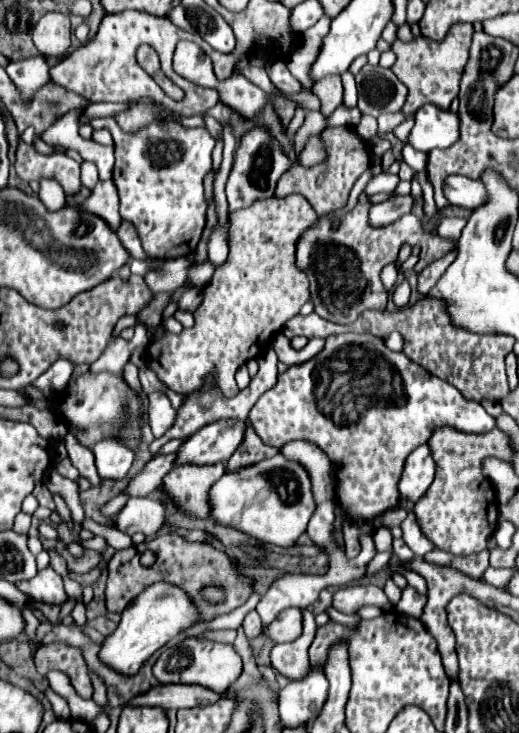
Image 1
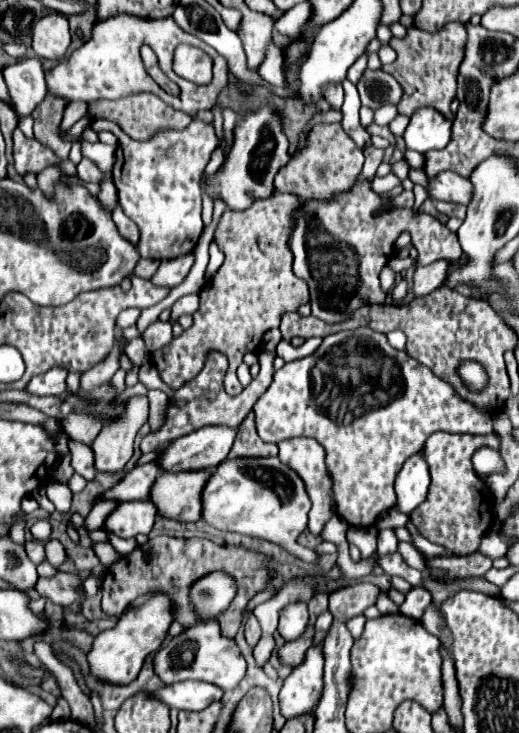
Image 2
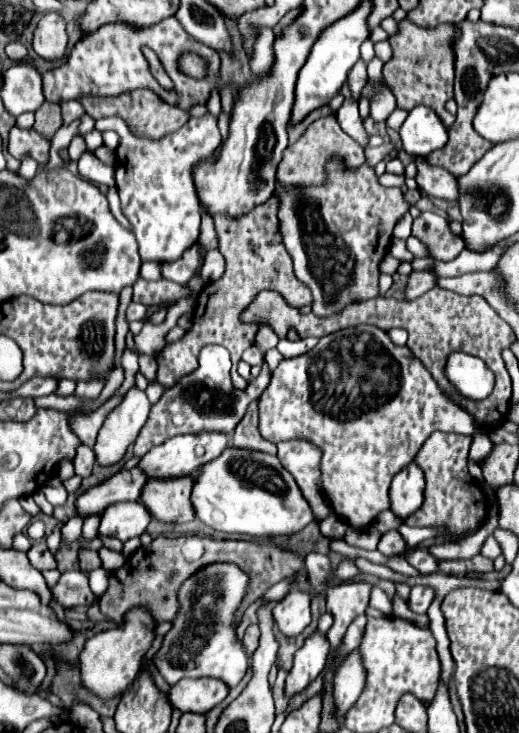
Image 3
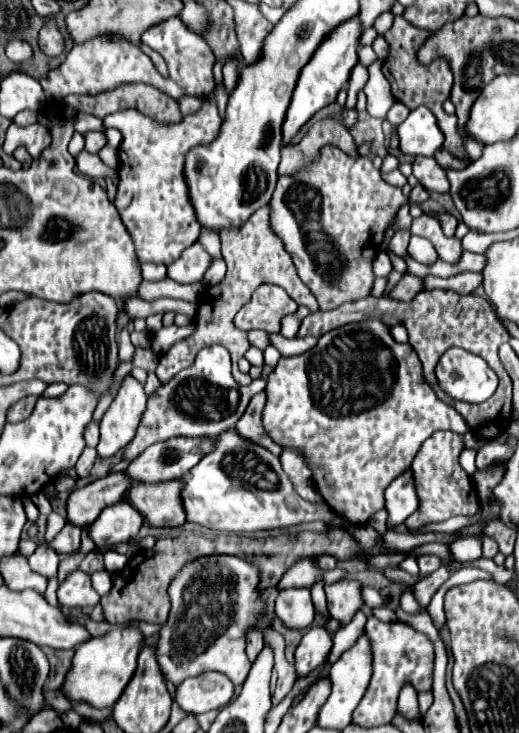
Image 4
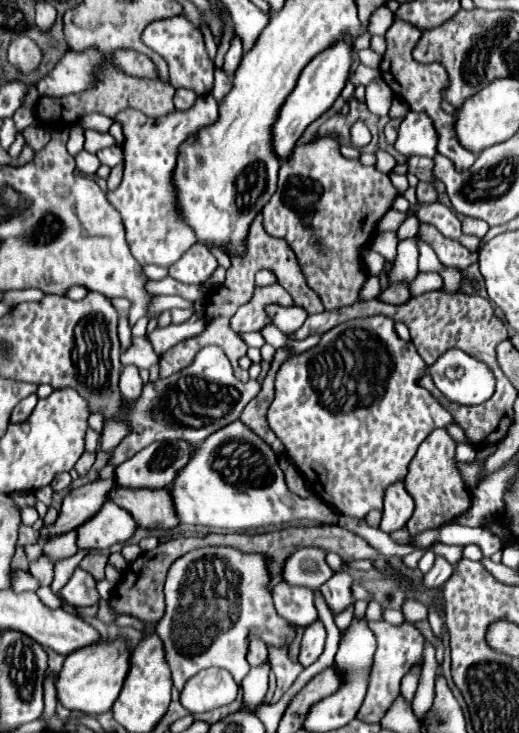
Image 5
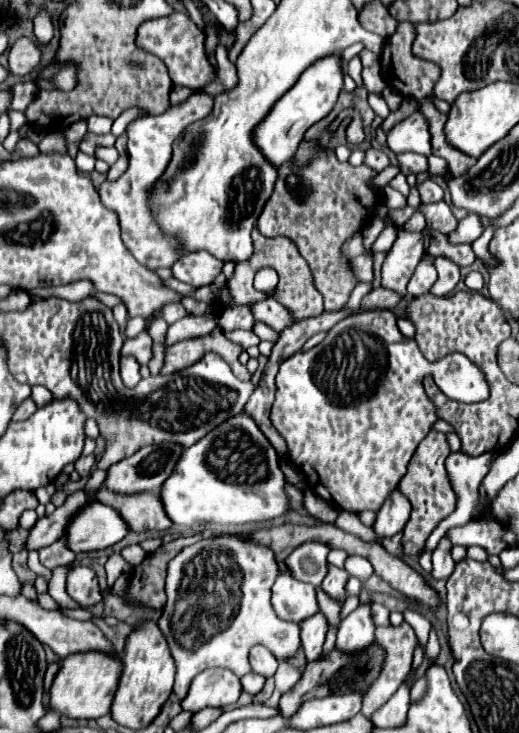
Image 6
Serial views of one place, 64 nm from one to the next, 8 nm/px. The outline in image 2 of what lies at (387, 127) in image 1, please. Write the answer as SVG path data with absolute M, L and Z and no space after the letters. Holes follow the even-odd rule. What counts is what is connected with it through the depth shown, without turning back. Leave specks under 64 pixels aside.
M384 104L380 108L374 110L374 122L380 124L380 126L388 126L388 122L398 114L396 106L394 104Z

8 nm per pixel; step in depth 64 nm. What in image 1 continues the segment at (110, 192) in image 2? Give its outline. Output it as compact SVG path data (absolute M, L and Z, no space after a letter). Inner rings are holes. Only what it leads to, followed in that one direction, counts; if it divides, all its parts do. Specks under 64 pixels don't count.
M100 180L96 188L92 190L92 196L80 204L82 210L88 210L90 214L96 214L104 218L114 230L120 224L118 214L118 192L112 180Z

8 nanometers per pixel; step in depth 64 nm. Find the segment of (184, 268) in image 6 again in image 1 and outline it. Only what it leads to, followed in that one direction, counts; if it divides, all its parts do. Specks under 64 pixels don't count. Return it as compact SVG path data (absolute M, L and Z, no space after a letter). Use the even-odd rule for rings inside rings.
M186 256L174 258L174 260L164 260L162 268L148 272L144 276L144 280L152 292L174 292L186 282L190 266L192 266L192 262Z

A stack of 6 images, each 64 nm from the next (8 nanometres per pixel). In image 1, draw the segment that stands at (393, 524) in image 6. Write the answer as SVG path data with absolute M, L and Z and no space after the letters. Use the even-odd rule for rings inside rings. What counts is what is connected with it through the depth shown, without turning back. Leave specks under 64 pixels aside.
M422 444L406 458L404 472L398 482L400 498L416 504L426 494L432 480L434 480L434 460L428 452L428 446Z

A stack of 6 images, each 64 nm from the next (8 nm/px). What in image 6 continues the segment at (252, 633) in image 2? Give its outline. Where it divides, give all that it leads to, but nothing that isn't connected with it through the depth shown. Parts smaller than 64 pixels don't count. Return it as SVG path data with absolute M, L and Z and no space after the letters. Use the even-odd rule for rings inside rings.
M264 646L252 648L250 664L252 664L252 672L260 674L264 678L272 678L276 674L276 670L278 670L278 660Z

